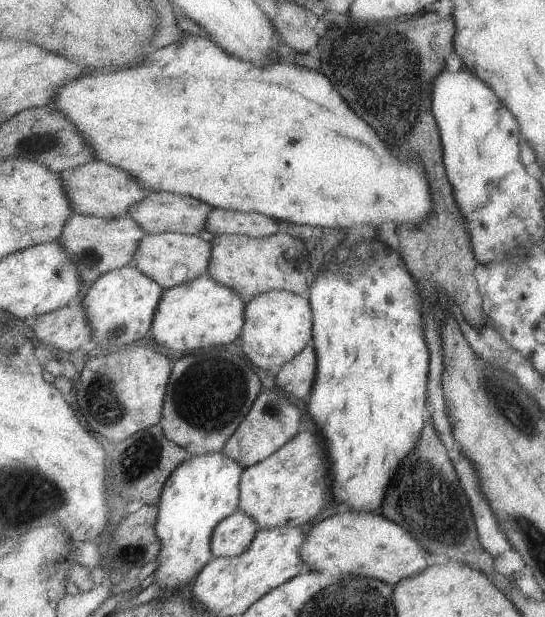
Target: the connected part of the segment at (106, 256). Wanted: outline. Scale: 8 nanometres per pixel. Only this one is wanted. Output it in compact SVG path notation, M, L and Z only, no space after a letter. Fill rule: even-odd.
M74 213L64 226L59 241L68 250L70 260L77 263L82 271L96 268L100 274L106 274L110 270L133 264L136 252L140 248L140 240L146 236L147 232L128 215L108 219Z

